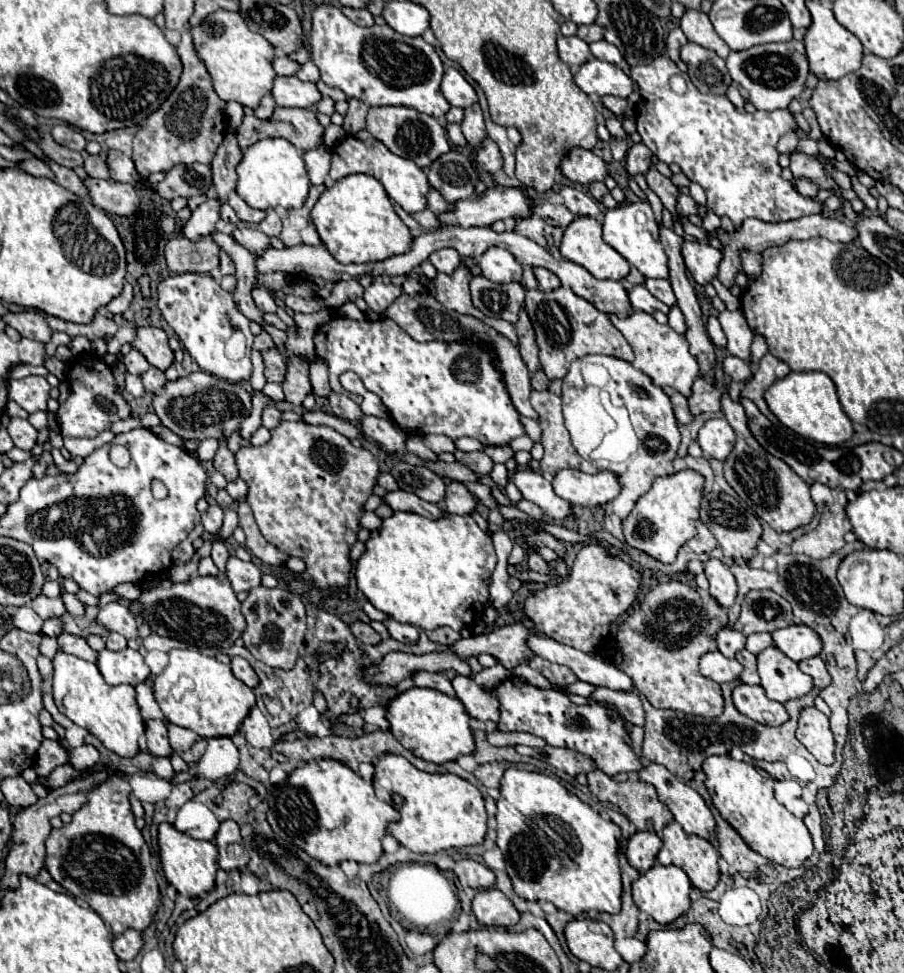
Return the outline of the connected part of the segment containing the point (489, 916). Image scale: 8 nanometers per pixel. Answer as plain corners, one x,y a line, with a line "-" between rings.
497,888
479,890
473,898
473,914
483,926
513,926
519,922
519,912
513,902

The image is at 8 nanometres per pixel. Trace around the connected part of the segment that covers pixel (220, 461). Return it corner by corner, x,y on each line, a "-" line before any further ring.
225,440
219,442
219,450
213,458
213,468
217,472
221,472
227,480
235,480
239,474
237,474
237,466
235,466
235,456
227,450
225,446

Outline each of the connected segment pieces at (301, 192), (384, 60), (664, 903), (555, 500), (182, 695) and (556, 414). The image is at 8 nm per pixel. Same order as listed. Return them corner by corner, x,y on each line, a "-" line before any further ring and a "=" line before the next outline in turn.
263,138
257,140
243,152
243,158
237,166
239,182
237,194
251,206
267,210
269,206
283,208
301,208
309,192
309,176
305,172
303,154
285,138
=
321,4
313,10
309,48
313,62
321,70
321,80
331,88
343,90
347,98
357,98
367,106
409,106
435,118
441,118
451,108
439,90
443,78
443,64
435,48
427,44
421,36
403,36
393,28
389,28
387,24
357,26
337,6
=
655,864
653,868
649,868
645,874
641,874
633,882
633,902
637,904
639,910
649,914
655,922
671,924
675,918
679,918
691,906
689,890
691,890
691,882
681,868
=
521,468
511,476
511,482
519,488
525,500
537,504
551,518
567,518
571,516
571,504
559,498
553,492
549,480
541,476
541,472
533,472
529,468
=
194,647
169,652
167,668
153,680
153,694
163,716
171,724
193,730
201,738
233,736
255,704
253,690
237,680
227,664
201,654
=
533,390
531,406
539,414
539,426
543,430
541,442
545,446
545,456
541,460
541,472
555,474
561,468
577,468
581,472
595,474
597,468
583,460
571,446
569,432
561,416
561,398
549,390

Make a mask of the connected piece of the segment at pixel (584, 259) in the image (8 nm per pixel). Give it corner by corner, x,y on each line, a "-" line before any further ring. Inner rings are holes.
577,216
565,230
563,240
561,240
561,256
565,260
571,260
575,264
581,264
585,270
589,270
595,278
607,278
607,280
621,280
629,274
631,266
629,262
617,252
613,250
605,240
603,240
603,228
601,222
597,222
595,218
589,216

